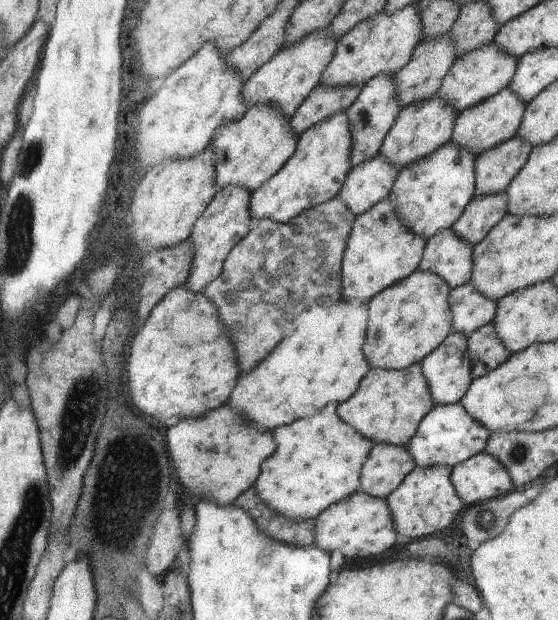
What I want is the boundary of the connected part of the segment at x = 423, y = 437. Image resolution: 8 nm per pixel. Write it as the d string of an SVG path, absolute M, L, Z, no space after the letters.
M462 403L435 405L432 411L421 420L417 434L406 444L410 456L416 461L416 466L432 467L434 465L448 465L454 468L464 463L466 459L481 453L488 446L492 432L482 426L462 406Z

